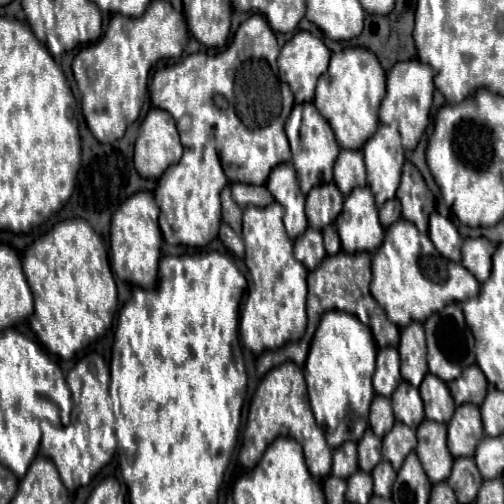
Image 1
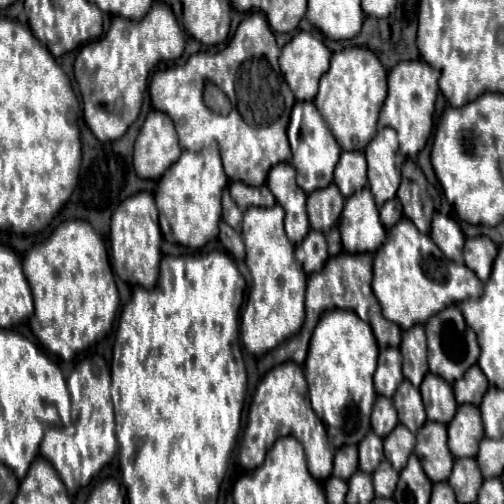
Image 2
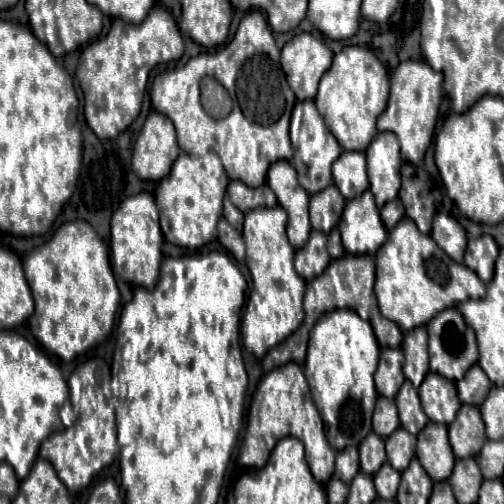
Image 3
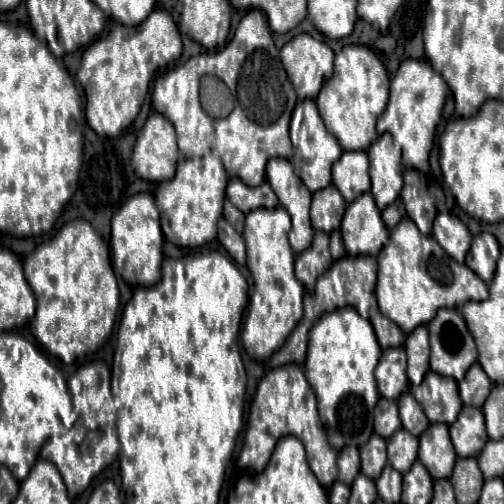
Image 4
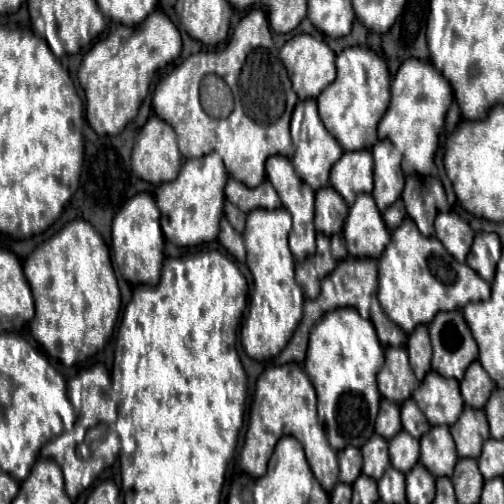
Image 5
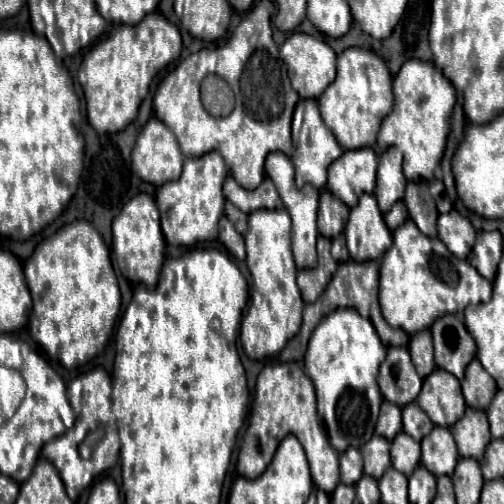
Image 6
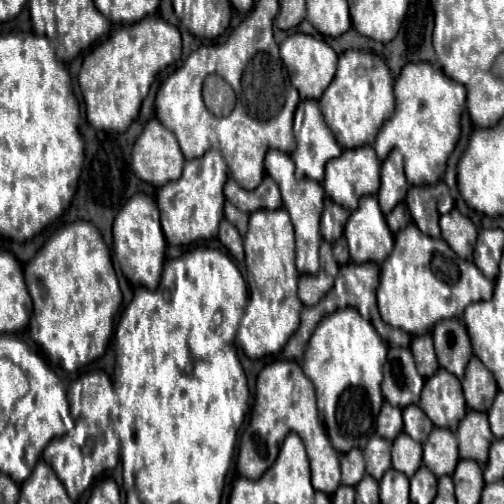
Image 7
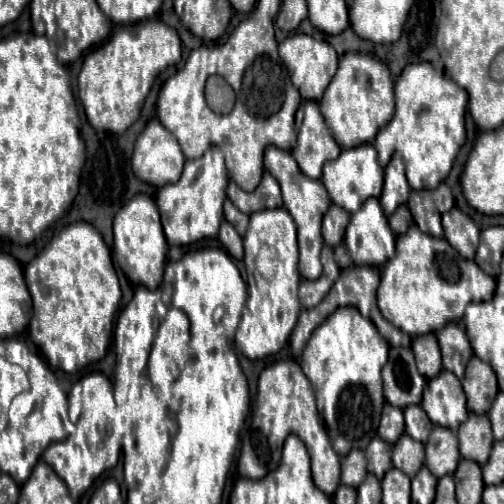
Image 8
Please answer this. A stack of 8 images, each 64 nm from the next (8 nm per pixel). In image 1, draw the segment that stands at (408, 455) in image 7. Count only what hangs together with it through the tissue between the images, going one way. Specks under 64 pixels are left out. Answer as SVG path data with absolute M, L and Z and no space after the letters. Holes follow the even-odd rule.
M396 422L394 428L382 438L382 458L392 464L392 468L400 468L410 450L416 448L416 434L406 424Z

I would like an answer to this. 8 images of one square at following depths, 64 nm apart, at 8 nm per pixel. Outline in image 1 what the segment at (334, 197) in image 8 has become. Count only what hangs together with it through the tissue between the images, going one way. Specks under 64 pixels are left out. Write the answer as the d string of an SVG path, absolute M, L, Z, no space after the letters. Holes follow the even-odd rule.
M340 150L334 164L334 184L348 196L348 192L356 186L366 186L364 158L360 150Z

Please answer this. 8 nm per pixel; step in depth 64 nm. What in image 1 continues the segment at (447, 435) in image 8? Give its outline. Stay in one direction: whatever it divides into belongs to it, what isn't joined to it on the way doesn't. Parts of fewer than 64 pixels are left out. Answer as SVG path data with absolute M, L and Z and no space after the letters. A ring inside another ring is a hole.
M424 420L418 430L416 454L424 466L424 472L432 482L442 482L450 476L454 458L446 448L446 424Z

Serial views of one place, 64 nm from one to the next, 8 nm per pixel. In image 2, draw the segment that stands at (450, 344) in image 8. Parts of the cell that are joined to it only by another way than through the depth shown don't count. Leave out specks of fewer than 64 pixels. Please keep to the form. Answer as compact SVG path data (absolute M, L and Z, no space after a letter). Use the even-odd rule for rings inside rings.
M448 306L442 312L438 312L436 316L432 316L426 324L426 336L428 336L428 364L430 364L430 372L436 376L442 376L446 382L456 382L460 380L460 376L476 364L480 348L476 342L476 334L472 332L472 328L468 328L462 312L458 306Z

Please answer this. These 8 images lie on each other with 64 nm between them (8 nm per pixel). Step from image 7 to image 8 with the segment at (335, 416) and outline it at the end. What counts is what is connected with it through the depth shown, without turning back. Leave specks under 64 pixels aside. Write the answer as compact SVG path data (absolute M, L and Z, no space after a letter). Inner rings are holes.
M346 306L338 308L334 314L330 314L310 336L304 354L302 354L302 372L312 382L314 394L318 404L322 404L322 418L330 436L332 446L340 456L346 456L352 448L364 450L368 446L368 440L376 436L376 424L380 422L380 408L384 406L384 394L382 394L382 366L388 360L388 342L376 332L376 326L364 318L356 308Z

